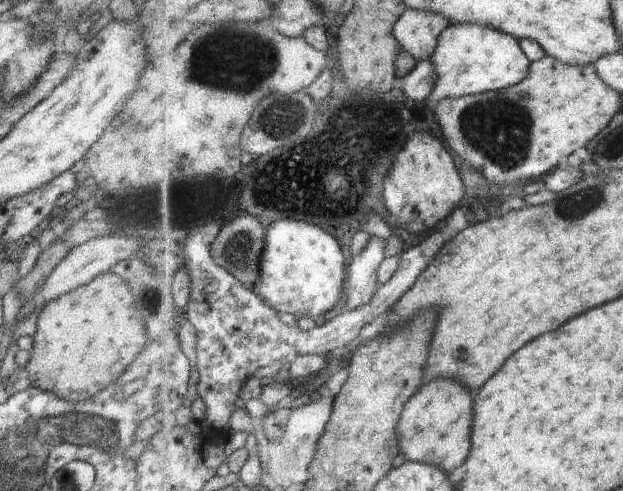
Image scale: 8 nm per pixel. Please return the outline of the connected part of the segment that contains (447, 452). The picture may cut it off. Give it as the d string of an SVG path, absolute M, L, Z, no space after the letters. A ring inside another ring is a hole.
M455 378L449 380L435 380L435 382L426 382L417 395L406 404L406 410L403 411L403 420L399 424L399 440L402 441L402 452L408 460L417 460L417 462L427 462L427 464L437 464L445 472L455 472L461 468L469 454L471 454L471 426L473 426L473 408L475 408L476 393L463 384L461 380L457 382Z

